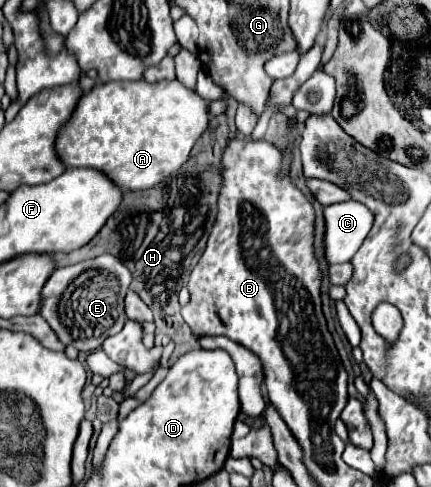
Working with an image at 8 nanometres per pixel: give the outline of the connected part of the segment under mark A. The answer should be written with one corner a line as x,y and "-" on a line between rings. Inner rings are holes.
179,79
147,83
139,81
109,81
97,83
81,97
77,113
59,131
57,155
65,159
67,167
93,167
109,175
121,189
151,189
171,173
179,171
189,159
191,149
209,129
209,103
193,89
187,89

